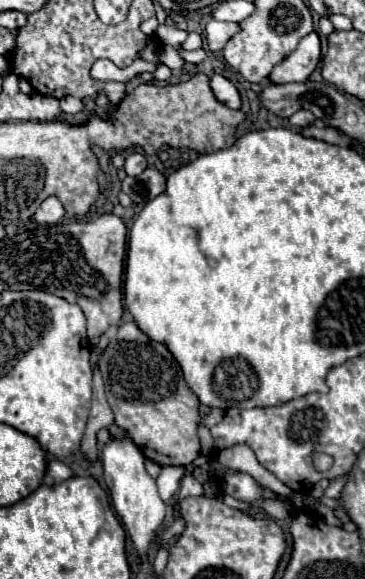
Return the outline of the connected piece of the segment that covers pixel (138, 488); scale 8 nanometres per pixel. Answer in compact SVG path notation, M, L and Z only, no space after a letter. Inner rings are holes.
M112 437L104 449L102 449L102 465L104 465L104 481L110 489L110 497L114 503L114 509L118 517L124 523L126 533L130 535L130 541L138 549L138 553L144 557L148 553L150 541L154 537L154 531L164 521L164 501L158 495L156 481L146 473L146 457L142 451L134 445L132 439L126 437Z

